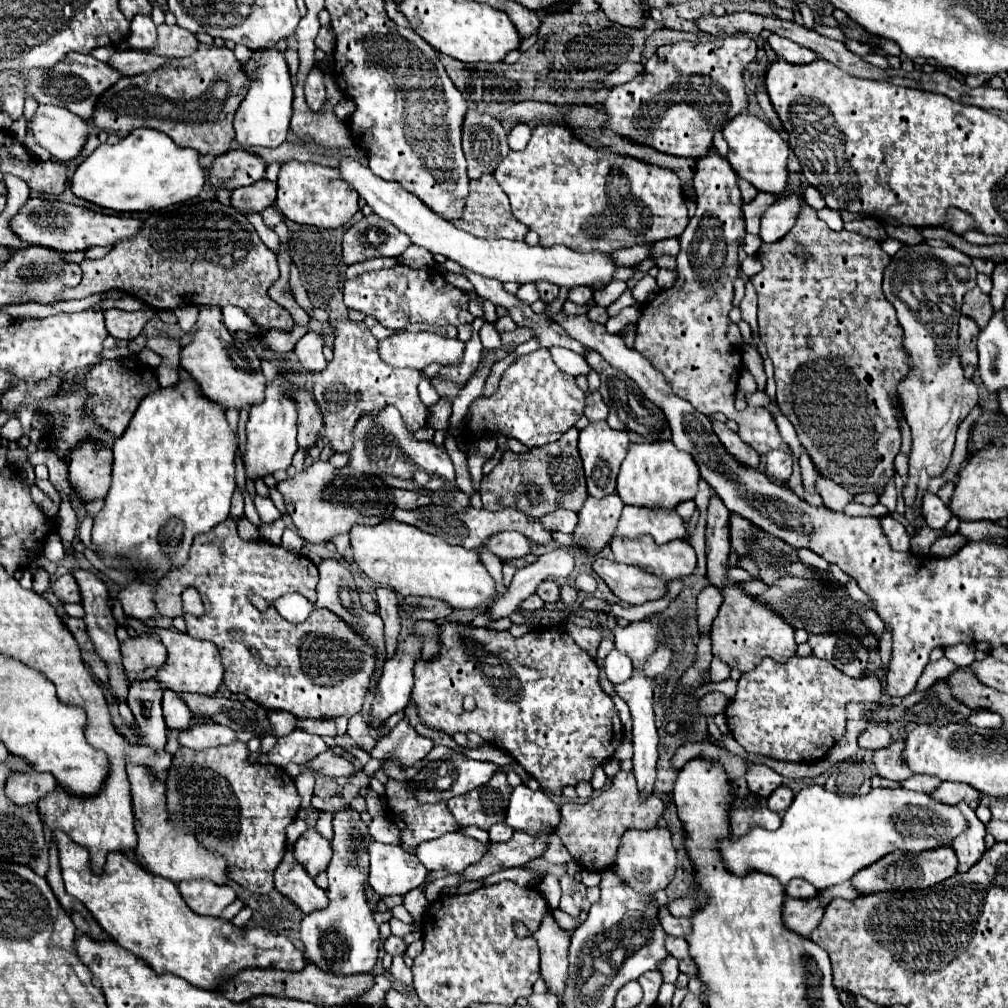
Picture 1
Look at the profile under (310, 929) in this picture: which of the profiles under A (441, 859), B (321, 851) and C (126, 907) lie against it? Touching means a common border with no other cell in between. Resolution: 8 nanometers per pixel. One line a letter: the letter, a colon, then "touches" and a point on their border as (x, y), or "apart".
A: apart
B: touches (331, 856)
C: touches (305, 956)

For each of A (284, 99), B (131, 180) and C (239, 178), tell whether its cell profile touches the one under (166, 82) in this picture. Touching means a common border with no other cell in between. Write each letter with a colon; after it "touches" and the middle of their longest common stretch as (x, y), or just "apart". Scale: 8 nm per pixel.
A: touches (240, 103)
B: touches (166, 135)
C: touches (225, 152)

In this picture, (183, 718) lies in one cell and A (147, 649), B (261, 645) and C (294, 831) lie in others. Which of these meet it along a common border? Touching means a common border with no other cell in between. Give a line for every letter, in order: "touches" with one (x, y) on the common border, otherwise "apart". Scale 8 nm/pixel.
A: apart
B: apart
C: apart

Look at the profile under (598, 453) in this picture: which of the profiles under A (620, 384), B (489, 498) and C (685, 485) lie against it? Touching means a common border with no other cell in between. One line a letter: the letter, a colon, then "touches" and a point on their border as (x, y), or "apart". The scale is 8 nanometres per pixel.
A: touches (619, 430)
B: touches (582, 464)
C: touches (620, 466)

